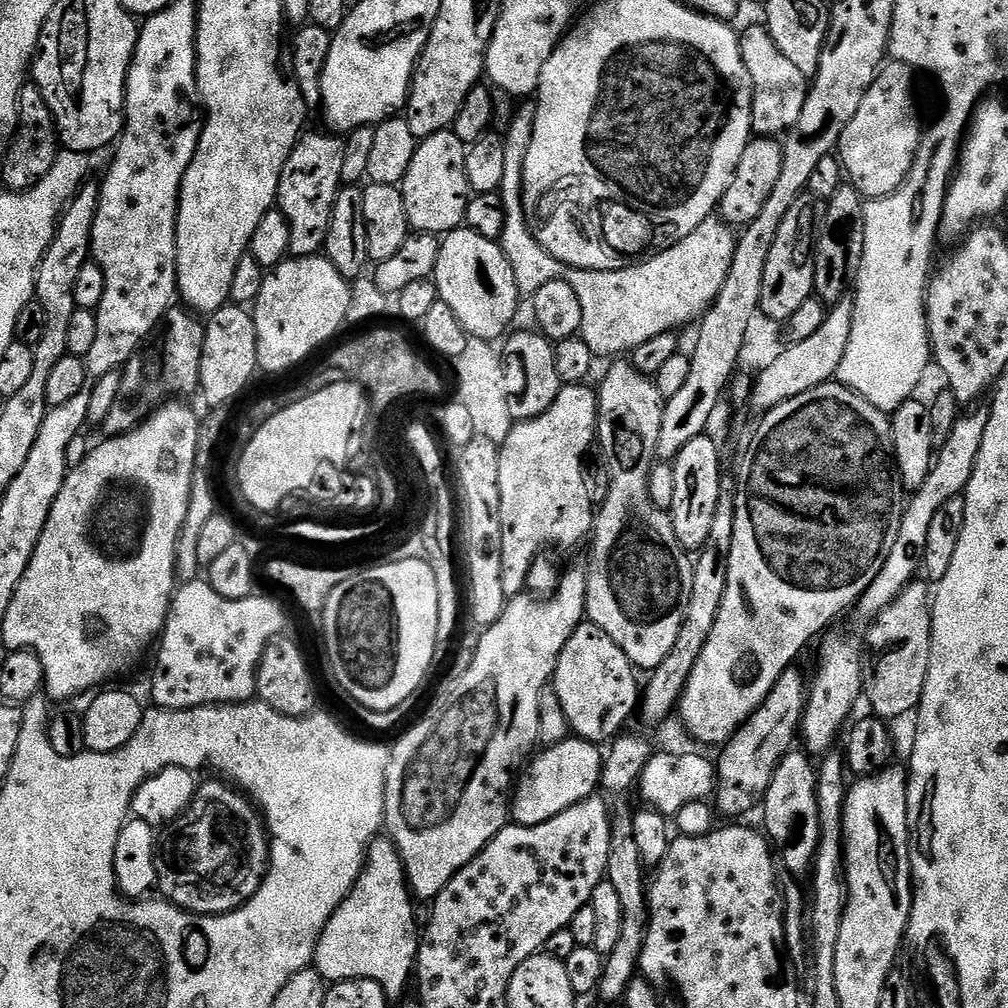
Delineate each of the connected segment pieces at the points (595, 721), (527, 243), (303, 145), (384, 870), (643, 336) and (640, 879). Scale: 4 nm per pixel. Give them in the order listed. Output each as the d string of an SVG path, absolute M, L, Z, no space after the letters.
M585 622L577 626L574 630L574 634L570 634L570 642L566 642L566 646L561 650L560 657L556 663L556 674L554 677L554 687L558 694L558 702L562 702L562 710L566 710L566 718L568 719L568 727L573 733L581 740L589 740L591 744L600 746L602 742L611 741L613 737L621 731L620 728L628 719L631 718L632 714L637 711L638 708L638 684L636 688L636 675L638 675L637 669L634 665L626 658L626 654L618 646L618 642L614 642L614 638L610 638L610 634L606 634L602 631L597 624L591 622Z
M524 102L521 108L515 109L510 123L507 125L508 136L503 137L506 150L506 162L502 173L502 186L499 193L506 210L506 226L499 238L500 248L504 251L504 257L510 262L510 270L514 270L514 282L518 282L518 290L521 297L531 298L536 295L538 279L536 280L536 264L553 263L553 258L547 250L534 238L534 234L528 228L524 220L524 183L522 182L522 170L526 150L532 137L532 123L536 117L536 105L532 102Z
M316 132L313 136L309 134L301 135L300 141L294 146L294 150L290 154L290 158L286 158L286 162L282 166L282 178L280 179L280 185L276 191L276 204L278 205L278 211L284 215L286 222L290 226L290 253L293 257L298 256L314 256L323 253L324 243L328 237L328 227L330 226L330 218L332 217L332 211L334 210L334 202L336 201L336 193L340 191L342 187L342 181L340 175L342 174L342 158L344 157L345 141L341 139L339 135L327 134L323 136L322 133Z
M388 838L373 840L364 857L364 869L360 871L360 877L356 880L351 894L340 903L338 910L334 910L330 922L326 922L322 930L314 957L316 971L328 982L358 978L373 980L384 987L389 1001L399 1001L405 995L404 987L407 984L409 987L410 977L416 967L416 954L420 951L416 912L412 909L412 904L414 905L414 897L408 887L408 876L404 873L404 863L396 845Z
M713 214L706 218L706 222L702 222L702 226L690 230L686 238L659 249L647 257L649 260L644 258L639 262L629 263L632 264L629 268L627 265L613 272L603 272L565 267L562 272L563 279L567 280L570 286L574 286L574 294L578 294L578 302L582 305L582 326L578 335L584 339L586 346L590 346L593 357L616 358L621 354L631 353L632 349L642 346L642 342L650 342L650 338L676 332L691 320L699 321L718 298L722 282L726 282L726 274L730 274L737 239L733 225Z
M620 734L611 741L612 749L608 757L603 757L602 767L598 777L602 788L610 795L616 796L610 800L610 815L612 829L610 830L610 858L608 859L608 874L606 879L618 893L618 902L622 905L622 930L618 934L618 942L614 950L604 961L604 972L598 987L598 995L604 1000L623 1001L624 994L630 982L637 979L640 954L648 929L648 896L646 893L646 865L638 854L638 842L634 842L633 809L628 809L628 800L624 795L635 789L640 782L640 775L646 762L654 755L654 748L648 745L644 736L624 736Z

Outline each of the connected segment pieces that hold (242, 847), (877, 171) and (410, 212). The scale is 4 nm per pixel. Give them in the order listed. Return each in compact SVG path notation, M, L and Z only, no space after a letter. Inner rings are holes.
M201 783L188 808L167 829L168 837L158 844L155 887L160 890L159 895L168 903L177 904L181 910L197 912L200 916L222 916L241 908L247 900L254 898L268 872L270 837L265 821L247 795L224 784Z
M892 62L866 90L858 114L850 118L838 145L838 159L853 188L865 198L888 196L902 186L910 174L920 148L922 116L916 109L916 88L912 85L913 69Z
M451 130L439 132L417 143L416 153L410 162L410 170L406 170L406 178L402 185L404 201L406 202L406 218L409 229L413 233L447 234L464 224L466 206L470 199L470 189L466 178L467 157L466 145Z

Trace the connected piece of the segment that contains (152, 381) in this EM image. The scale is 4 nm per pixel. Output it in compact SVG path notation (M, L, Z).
M173 306L165 312L156 329L145 338L143 347L124 365L118 398L107 405L108 413L104 416L108 436L123 436L144 423L161 404L167 404L173 398L188 398L184 396L199 389L204 324L196 321L199 319L191 311L179 307Z

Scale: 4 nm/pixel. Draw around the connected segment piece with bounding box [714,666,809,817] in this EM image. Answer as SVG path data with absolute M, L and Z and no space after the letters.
M799 667L787 668L778 678L778 682L770 690L770 694L762 702L762 706L740 729L728 739L727 744L719 749L720 760L715 761L716 791L714 808L721 817L744 816L752 807L763 801L766 790L770 786L770 778L778 766L778 762L787 752L793 751L792 739L797 739L804 723L804 707L808 704L809 681L799 672Z

